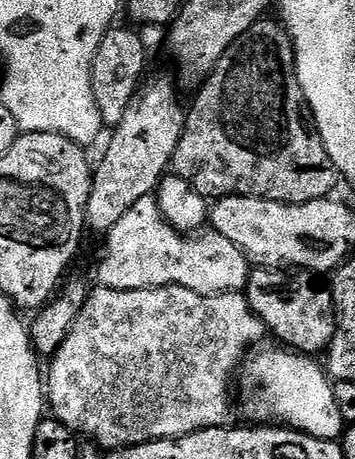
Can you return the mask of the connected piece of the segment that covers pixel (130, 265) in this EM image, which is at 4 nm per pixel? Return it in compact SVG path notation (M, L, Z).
M153 194L142 197L114 229L106 232L104 256L96 267L95 282L106 289L154 287L188 288L199 295L239 292L248 286L248 258L233 242L213 231L183 235L165 221Z

